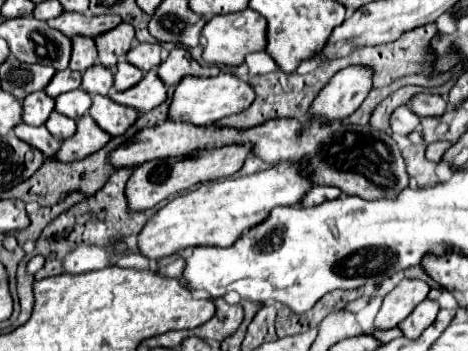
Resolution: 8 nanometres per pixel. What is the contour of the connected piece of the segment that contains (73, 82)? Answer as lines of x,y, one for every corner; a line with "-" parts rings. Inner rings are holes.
61,70
53,76
53,80
49,82
49,86
45,88
45,92
51,98
57,98
59,94
77,90
81,86
81,72
73,72
73,70

